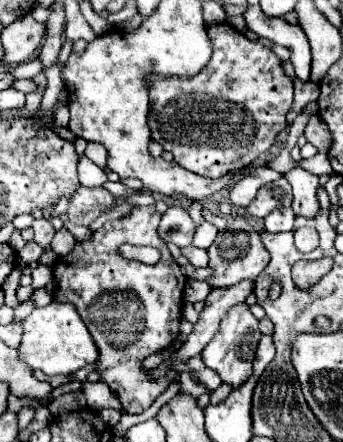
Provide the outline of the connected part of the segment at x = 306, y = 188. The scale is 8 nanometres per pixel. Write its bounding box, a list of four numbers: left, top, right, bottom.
[284,168,318,216]

